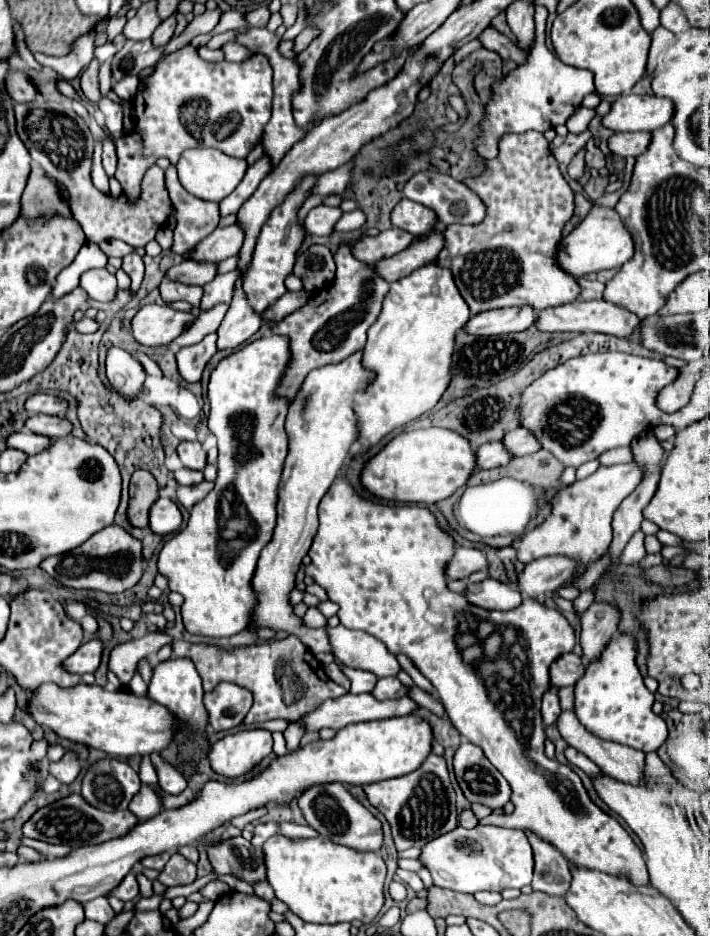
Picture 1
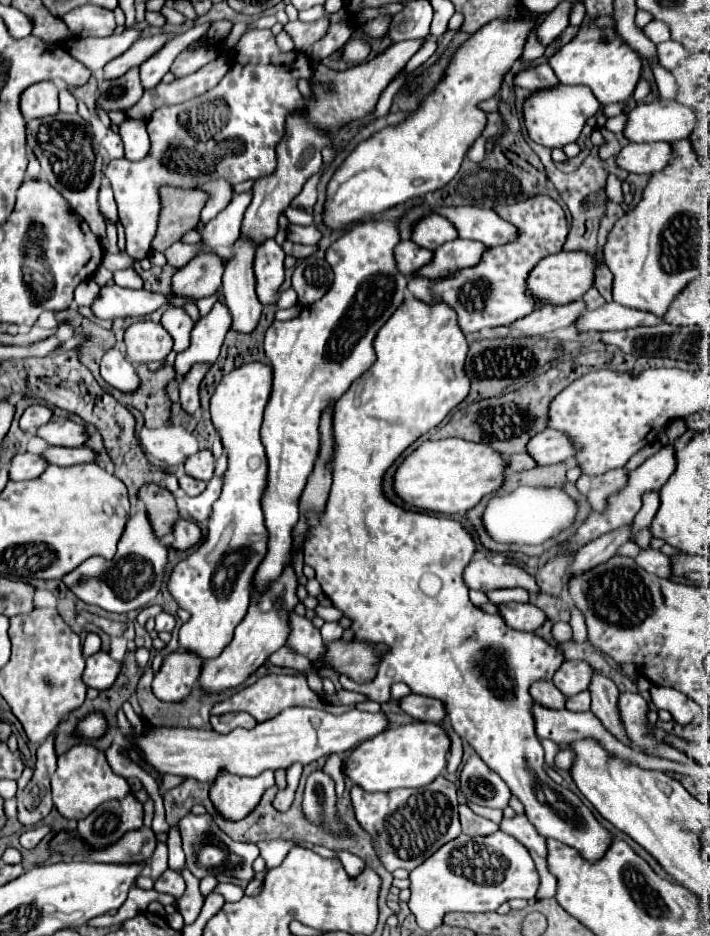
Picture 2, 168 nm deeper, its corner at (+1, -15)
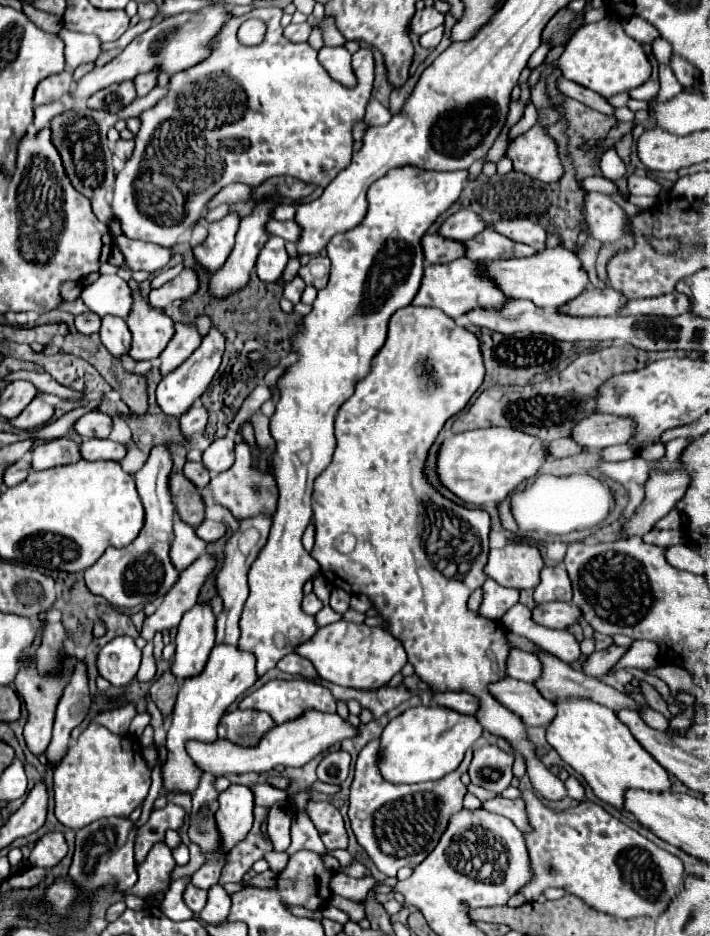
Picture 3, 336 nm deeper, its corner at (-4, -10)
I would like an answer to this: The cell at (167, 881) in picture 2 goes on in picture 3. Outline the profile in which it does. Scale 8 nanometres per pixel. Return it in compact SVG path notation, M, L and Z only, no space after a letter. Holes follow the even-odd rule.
M188 882L184 890L184 902L192 912L200 912L206 904L206 890L196 890L196 886Z

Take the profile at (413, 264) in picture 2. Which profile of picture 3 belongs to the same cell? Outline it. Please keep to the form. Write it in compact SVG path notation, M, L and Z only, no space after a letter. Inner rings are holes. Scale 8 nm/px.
M424 234L422 250L426 264L444 264L464 256L464 246L460 242L440 238L438 234Z

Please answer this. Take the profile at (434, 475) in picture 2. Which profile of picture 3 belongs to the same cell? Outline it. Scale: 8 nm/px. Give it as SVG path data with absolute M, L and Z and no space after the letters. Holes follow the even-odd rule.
M484 428L444 438L438 450L436 472L442 486L454 496L466 504L482 506L504 500L520 482L532 478L544 460L544 444L536 436L510 428Z

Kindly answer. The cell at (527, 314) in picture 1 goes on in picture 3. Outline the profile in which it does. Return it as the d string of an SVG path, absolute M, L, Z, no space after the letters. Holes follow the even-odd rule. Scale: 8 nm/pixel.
M604 286L582 292L576 300L560 306L560 312L572 316L614 316L624 302L626 298L622 298L620 292Z

